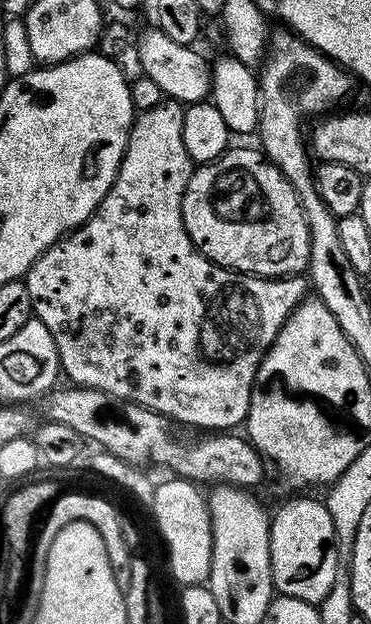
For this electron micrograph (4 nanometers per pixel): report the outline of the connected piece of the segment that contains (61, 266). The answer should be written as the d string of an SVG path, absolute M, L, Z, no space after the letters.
M161 99L154 107L141 111L133 119L132 129L128 131L128 145L120 163L118 174L98 210L80 228L63 236L50 250L46 250L34 262L28 271L26 283L32 299L32 310L35 319L50 330L54 338L54 346L58 346L60 355L60 371L69 376L73 385L81 388L102 390L113 401L140 404L151 412L161 412L173 422L181 420L184 424L193 424L204 430L232 430L235 424L243 425L248 418L248 407L252 397L252 384L256 381L256 371L268 348L274 342L278 330L288 321L288 315L300 305L310 292L310 284L303 275L281 276L247 276L244 272L231 272L228 268L210 262L194 246L190 234L186 234L186 226L182 222L182 198L186 182L190 182L194 167L190 154L183 142L183 122L186 108L177 100Z

